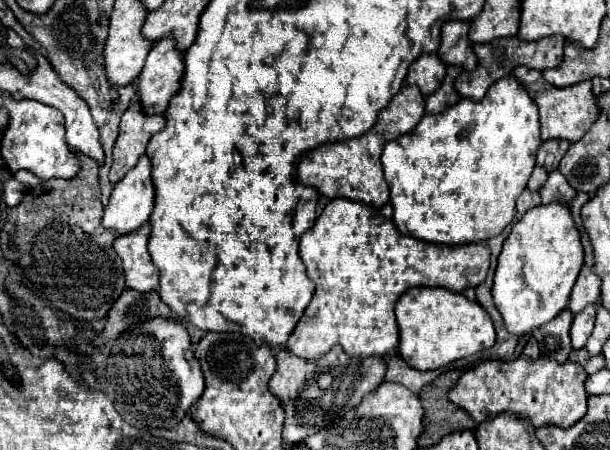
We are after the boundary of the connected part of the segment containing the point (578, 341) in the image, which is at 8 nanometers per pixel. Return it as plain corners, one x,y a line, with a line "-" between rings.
586,306
582,312
578,312
572,320
572,328
570,328
570,336
572,336
572,348
584,348
588,336
592,334
594,328
594,306

